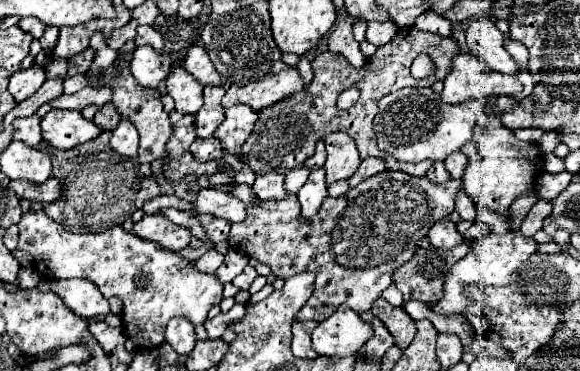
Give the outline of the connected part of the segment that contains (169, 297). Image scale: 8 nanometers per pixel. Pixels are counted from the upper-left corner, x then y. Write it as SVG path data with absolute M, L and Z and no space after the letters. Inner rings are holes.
M29 210L23 214L19 222L19 250L29 252L35 258L35 270L45 280L59 278L85 278L91 280L103 296L119 296L123 300L123 326L127 330L127 338L133 342L137 350L151 350L163 342L165 326L171 318L183 316L191 320L191 324L203 324L207 320L207 312L213 304L219 304L223 298L223 284L215 280L213 274L203 274L195 268L195 262L183 260L175 252L161 250L153 242L145 242L135 234L123 230L123 226L111 226L111 230L83 230L71 232L65 226L53 222L43 210Z

